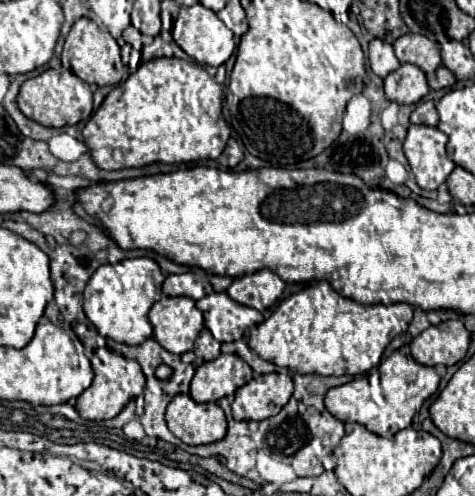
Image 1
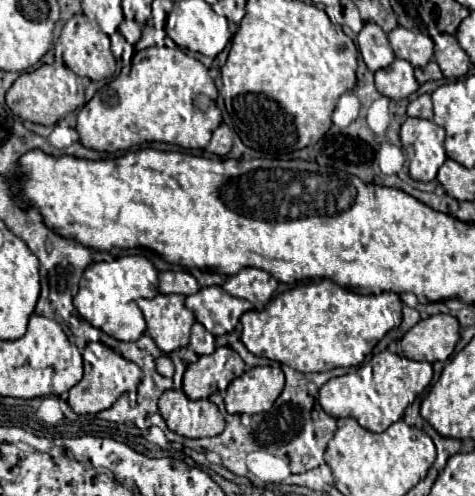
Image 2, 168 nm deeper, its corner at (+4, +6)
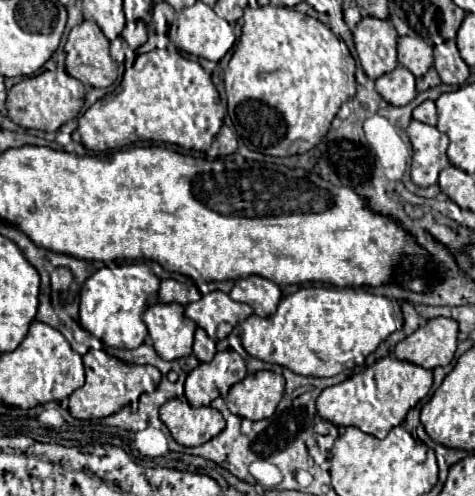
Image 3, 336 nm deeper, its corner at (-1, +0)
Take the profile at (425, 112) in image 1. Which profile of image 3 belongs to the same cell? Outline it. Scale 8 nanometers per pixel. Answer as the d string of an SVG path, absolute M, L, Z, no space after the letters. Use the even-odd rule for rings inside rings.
M426 100L426 102L422 102L418 108L414 108L414 120L424 122L424 124L430 124L430 126L436 126L438 114L436 114L434 102L432 102L432 100Z

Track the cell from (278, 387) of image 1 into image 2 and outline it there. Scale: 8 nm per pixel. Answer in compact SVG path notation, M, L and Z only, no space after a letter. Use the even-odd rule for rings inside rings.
M257 366L233 380L225 394L229 414L259 414L271 410L285 386L285 376L277 366Z

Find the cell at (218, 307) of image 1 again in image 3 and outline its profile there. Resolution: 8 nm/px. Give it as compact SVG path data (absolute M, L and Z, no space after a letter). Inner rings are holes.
M214 290L202 296L198 302L186 306L186 316L194 320L200 328L204 328L206 334L216 342L226 338L232 328L250 314L252 308L248 304L234 302L228 294L220 290Z

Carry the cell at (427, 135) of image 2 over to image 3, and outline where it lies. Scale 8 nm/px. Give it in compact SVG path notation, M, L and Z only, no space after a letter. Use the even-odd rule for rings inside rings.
M412 120L408 126L408 136L414 156L410 164L410 177L416 186L432 186L438 182L440 170L448 168L448 136L438 132L438 128L424 122Z

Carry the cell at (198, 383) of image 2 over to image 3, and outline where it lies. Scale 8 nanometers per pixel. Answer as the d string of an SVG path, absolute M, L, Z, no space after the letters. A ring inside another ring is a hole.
M234 350L216 352L216 358L196 366L184 384L190 406L208 406L214 398L226 398L232 384L246 376L246 362Z

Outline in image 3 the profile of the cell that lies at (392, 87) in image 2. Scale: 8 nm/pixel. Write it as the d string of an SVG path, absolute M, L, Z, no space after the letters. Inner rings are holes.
M398 66L376 80L376 92L392 106L406 106L416 96L414 76L404 66Z

